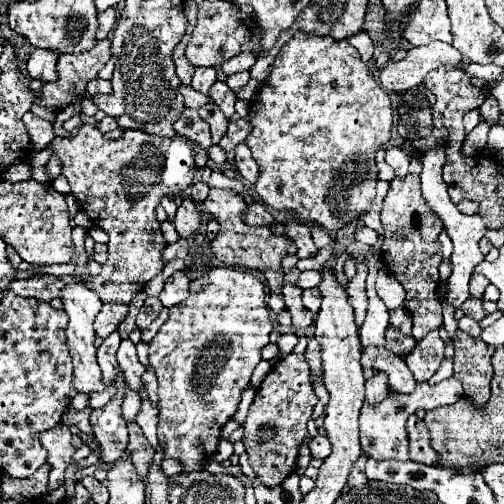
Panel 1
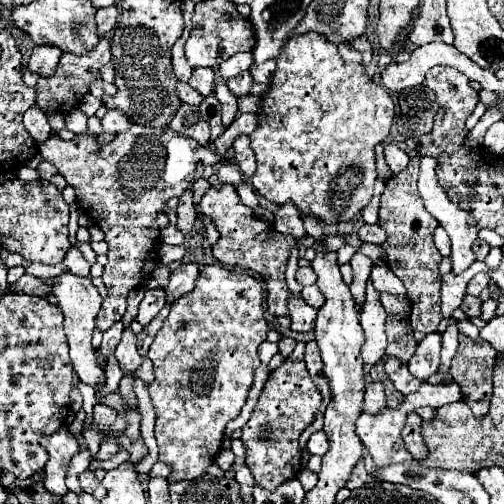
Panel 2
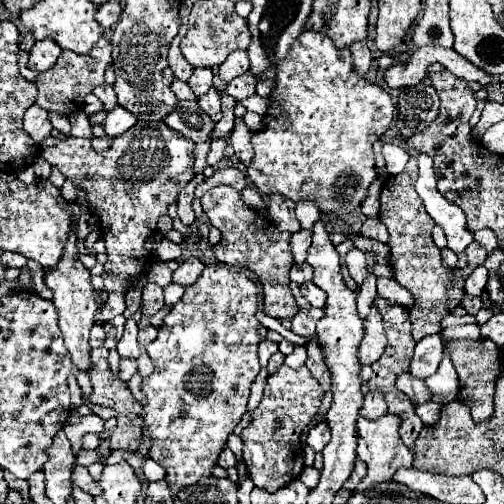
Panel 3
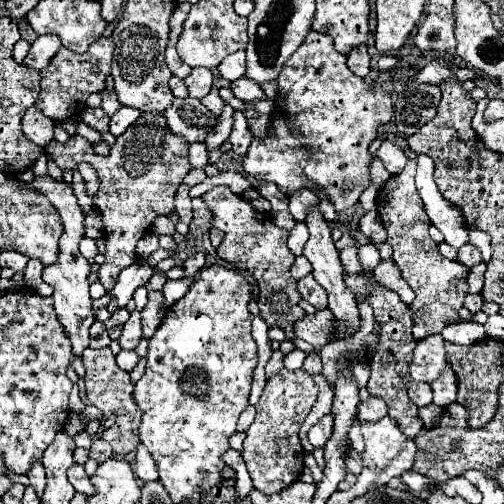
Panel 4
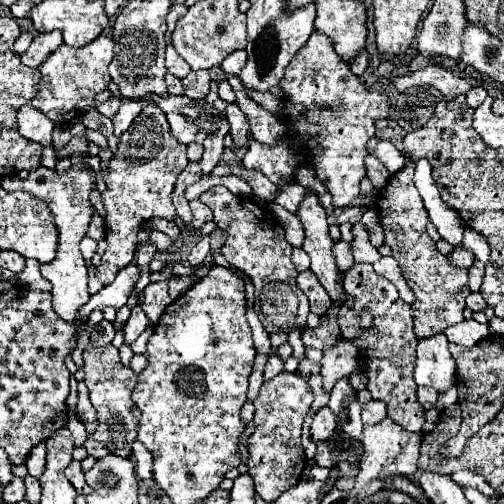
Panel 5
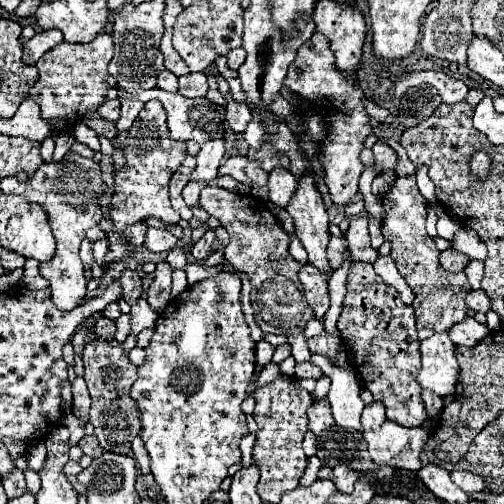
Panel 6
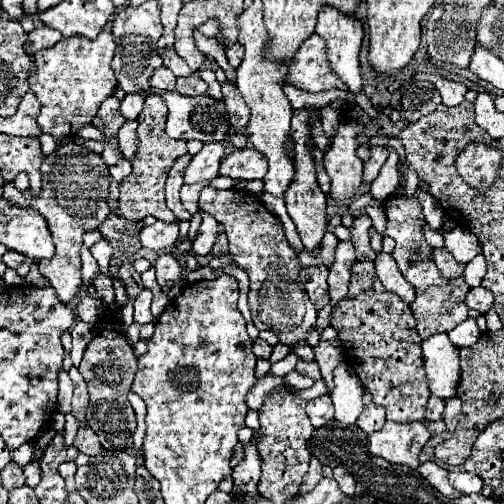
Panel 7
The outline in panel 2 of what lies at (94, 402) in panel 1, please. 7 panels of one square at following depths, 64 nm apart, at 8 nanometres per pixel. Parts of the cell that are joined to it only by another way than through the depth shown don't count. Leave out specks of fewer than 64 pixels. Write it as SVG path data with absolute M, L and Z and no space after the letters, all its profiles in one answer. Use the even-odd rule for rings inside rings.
M114 355L108 359L108 365L105 368L106 375L106 387L104 395L108 395L111 392L115 392L119 388L119 381L123 376L123 372L118 364L118 361Z

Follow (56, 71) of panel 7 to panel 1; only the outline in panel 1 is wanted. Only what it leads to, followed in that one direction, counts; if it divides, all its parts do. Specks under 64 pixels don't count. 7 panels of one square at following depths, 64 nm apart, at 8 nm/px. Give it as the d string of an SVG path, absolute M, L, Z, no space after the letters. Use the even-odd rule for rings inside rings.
M110 40L96 42L96 46L78 56L62 54L58 58L58 80L42 86L42 106L62 110L76 96L86 92L86 82L96 78L110 60Z

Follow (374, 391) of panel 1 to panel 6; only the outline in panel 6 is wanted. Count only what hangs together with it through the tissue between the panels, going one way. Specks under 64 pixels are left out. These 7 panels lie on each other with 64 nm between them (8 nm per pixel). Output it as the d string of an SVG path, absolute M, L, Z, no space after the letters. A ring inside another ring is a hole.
M372 402L364 408L362 412L362 428L364 430L376 430L384 424L386 414L384 414L384 404L380 402Z

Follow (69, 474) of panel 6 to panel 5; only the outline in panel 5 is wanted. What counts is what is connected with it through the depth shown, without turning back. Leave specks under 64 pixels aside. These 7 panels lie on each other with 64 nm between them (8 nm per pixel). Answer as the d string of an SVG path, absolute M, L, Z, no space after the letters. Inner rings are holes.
M72 462L68 468L66 468L66 478L72 482L72 486L76 488L76 492L78 494L90 494L92 492L92 488L86 484L86 480L84 480L84 472L82 472L82 466L80 466L80 462Z

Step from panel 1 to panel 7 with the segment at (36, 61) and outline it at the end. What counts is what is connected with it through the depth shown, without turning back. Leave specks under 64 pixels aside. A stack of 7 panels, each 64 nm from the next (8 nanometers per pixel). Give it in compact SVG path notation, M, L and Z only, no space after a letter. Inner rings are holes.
M38 26L36 30L32 30L32 32L28 34L28 42L26 42L24 50L28 50L30 56L32 56L32 54L36 54L38 50L44 50L44 48L54 46L56 42L60 42L60 38L62 38L60 32L48 28L48 26Z

